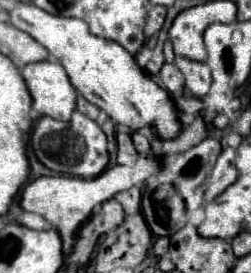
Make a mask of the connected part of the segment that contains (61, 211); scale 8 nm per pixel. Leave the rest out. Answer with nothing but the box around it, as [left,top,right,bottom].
[20,155,160,257]

